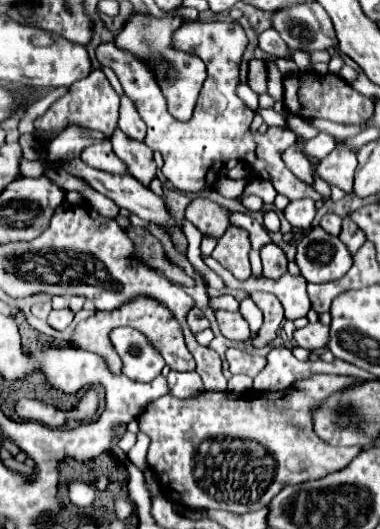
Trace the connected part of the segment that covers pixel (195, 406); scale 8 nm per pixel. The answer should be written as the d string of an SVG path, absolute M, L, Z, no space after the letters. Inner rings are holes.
M316 373L292 383L276 393L208 393L204 391L196 399L180 401L168 395L152 401L140 415L140 429L150 437L148 465L158 475L160 483L166 483L166 495L186 509L226 509L232 513L248 513L268 507L272 497L286 485L296 485L312 479L326 477L344 469L354 457L362 453L362 447L334 447L322 441L314 431L314 411L330 395L364 383L364 379L350 375L326 375Z

